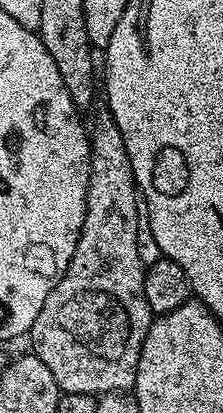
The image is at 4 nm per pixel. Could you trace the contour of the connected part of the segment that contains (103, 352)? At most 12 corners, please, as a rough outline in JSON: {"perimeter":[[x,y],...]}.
{"perimeter":[[90,125],[78,247],[30,330],[61,391],[136,384],[154,320],[122,131]]}

